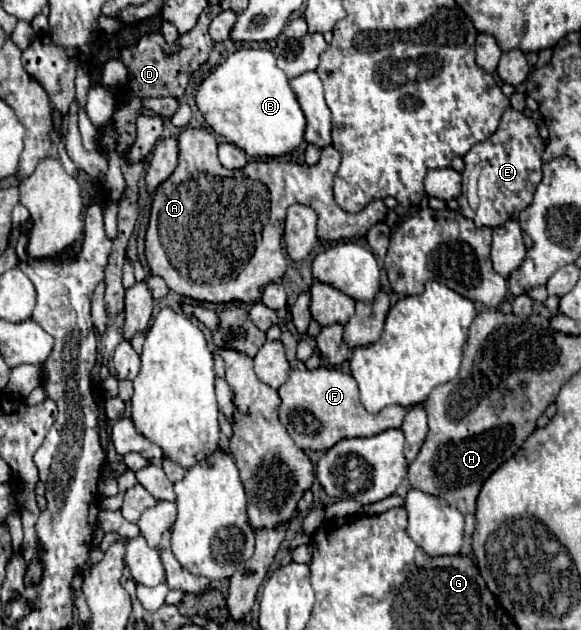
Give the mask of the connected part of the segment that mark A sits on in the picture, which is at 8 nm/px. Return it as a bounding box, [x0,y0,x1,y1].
[145,129,388,305]

